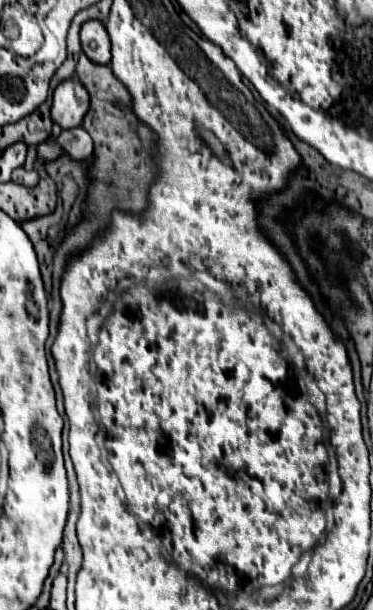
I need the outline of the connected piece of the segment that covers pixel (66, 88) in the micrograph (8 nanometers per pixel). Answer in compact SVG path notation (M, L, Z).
M70 77L64 79L56 91L54 91L54 103L52 103L52 119L62 129L78 127L90 107L90 95L86 87L80 83L80 79Z

